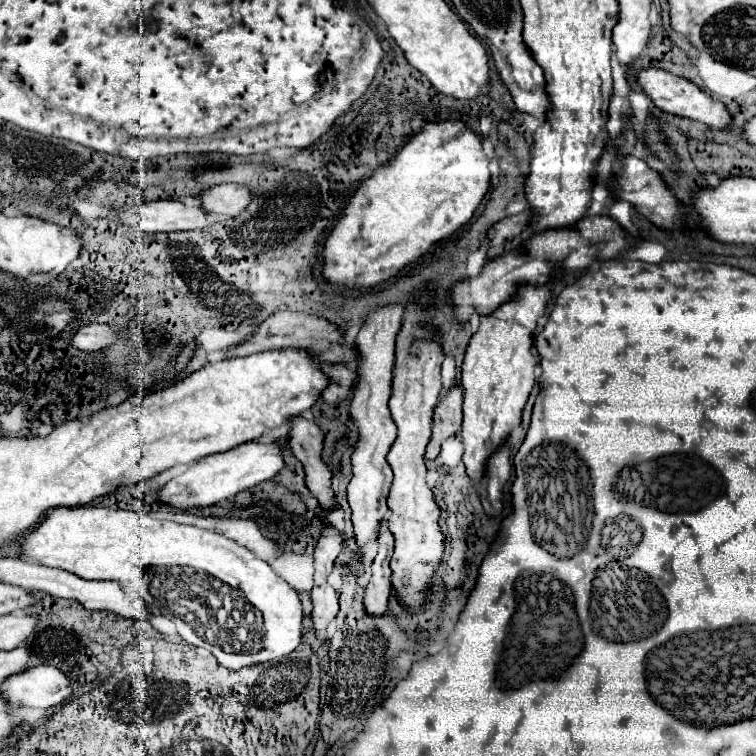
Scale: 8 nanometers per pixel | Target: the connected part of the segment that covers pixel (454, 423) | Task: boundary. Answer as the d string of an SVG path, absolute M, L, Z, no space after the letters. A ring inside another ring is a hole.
M453 388L435 408L433 416L433 436L425 452L425 460L435 460L441 452L441 444L455 436L461 428L461 400L463 394L459 388Z

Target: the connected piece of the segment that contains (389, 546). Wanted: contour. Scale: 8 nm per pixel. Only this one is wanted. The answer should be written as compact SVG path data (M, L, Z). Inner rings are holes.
M387 522L379 528L379 552L371 564L371 580L365 588L365 610L369 616L383 616L389 606L389 594L391 594L391 560L393 552L393 536L387 528Z

